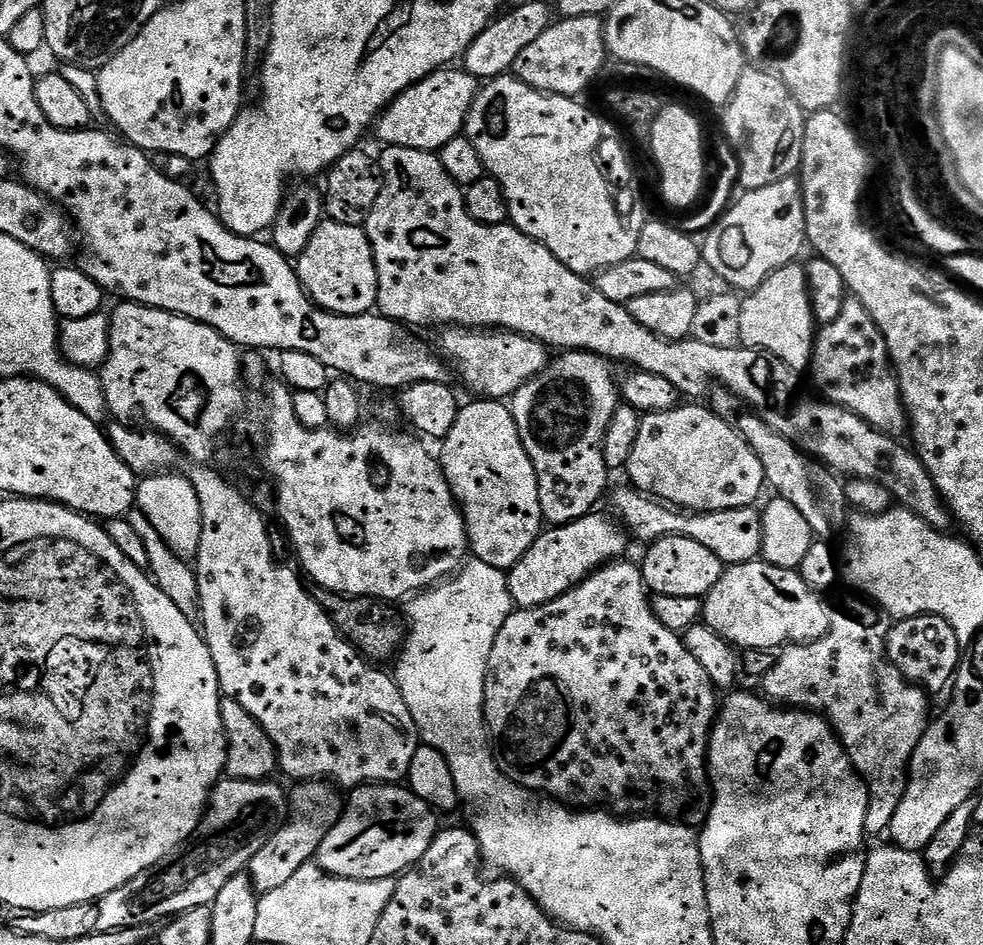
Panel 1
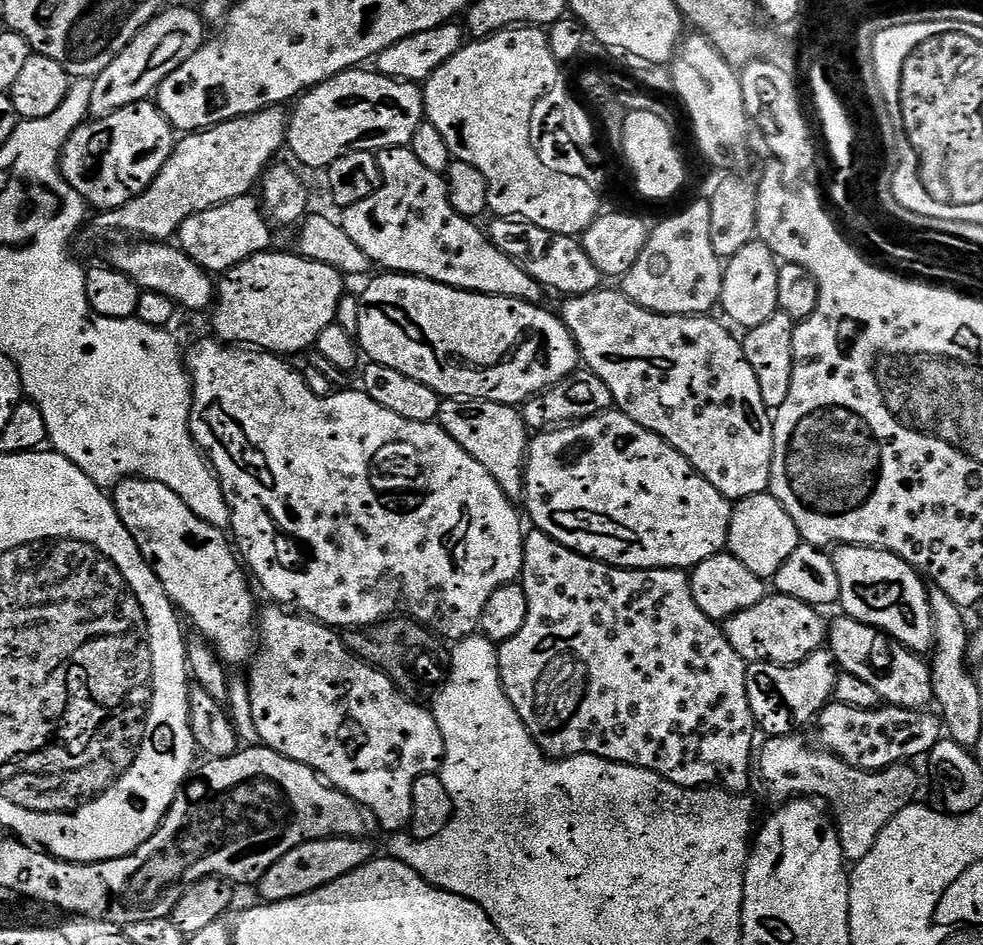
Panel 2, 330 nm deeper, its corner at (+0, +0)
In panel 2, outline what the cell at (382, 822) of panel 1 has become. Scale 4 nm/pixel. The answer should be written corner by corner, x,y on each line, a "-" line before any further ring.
333,836
327,840
311,840
290,850
290,854
274,862
274,866
270,866
266,874
262,874
262,878
258,881
259,899
269,904
277,904
290,898
317,892
322,886
370,863
374,858
372,842
368,838
352,840
349,836

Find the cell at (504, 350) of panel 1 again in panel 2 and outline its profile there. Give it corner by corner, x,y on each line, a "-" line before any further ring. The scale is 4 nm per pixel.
373,275
367,281
368,289
358,296
360,313
355,335
360,351
371,363
390,366
390,370
398,370
398,374
406,374
406,378
430,386
441,398
489,400
520,406
525,400
547,392
581,367
580,351
576,349
570,330
555,311
547,312
539,308
539,303
464,292
461,288
451,288
421,276
380,275
384,276

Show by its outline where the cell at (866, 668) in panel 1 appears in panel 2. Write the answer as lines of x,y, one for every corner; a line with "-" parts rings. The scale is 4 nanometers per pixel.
800,734
767,737
758,748
758,776
759,772
774,795
784,796
780,798
815,798
827,805
834,817
836,832
840,835
845,861
848,862
866,858
866,854
870,854
870,850
874,850
874,842
878,842
878,834
882,834
884,827
907,804
911,804
917,799
916,791
920,788
919,774
907,763
896,764
892,768
883,768
880,772
867,772
842,762
832,752
823,751
816,746
811,748
800,737

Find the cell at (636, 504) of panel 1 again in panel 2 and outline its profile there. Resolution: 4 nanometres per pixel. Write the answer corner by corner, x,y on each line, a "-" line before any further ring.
609,410
594,418
578,420
575,424
557,426
531,437
528,445
528,458
524,465
523,503
528,503
528,516
532,519
531,527
537,532
545,532
554,542
566,546
591,560
601,560
604,564
612,564
616,568
679,568
691,570
712,556
721,555
728,547
728,527
732,517
733,505
719,492
700,472
690,466
690,462
674,446
670,446
658,434
646,430
646,426
638,426
634,418
625,412

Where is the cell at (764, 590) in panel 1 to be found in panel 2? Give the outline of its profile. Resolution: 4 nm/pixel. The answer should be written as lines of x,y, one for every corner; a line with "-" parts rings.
852,617
838,618
835,623
831,623
826,638
829,652
845,673
866,682
880,696
881,701
891,707
917,711
933,703
932,671
921,655
909,651
902,644
893,643
891,637
868,624
860,623

